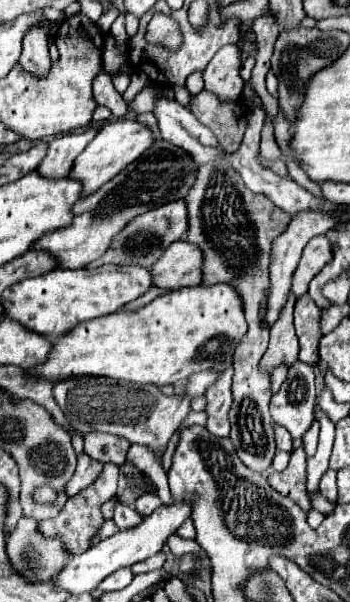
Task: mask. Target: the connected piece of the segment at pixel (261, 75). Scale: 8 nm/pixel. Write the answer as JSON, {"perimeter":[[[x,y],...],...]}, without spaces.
{"perimeter":[[[261,16],[257,20],[253,20],[253,28],[255,28],[255,36],[257,36],[257,54],[255,54],[255,68],[253,68],[253,76],[251,76],[251,86],[253,90],[259,94],[259,98],[263,100],[265,110],[269,112],[271,118],[275,118],[277,114],[277,98],[271,96],[265,88],[265,74],[271,68],[271,54],[274,51],[275,40],[279,35],[277,24],[271,16]]]}

